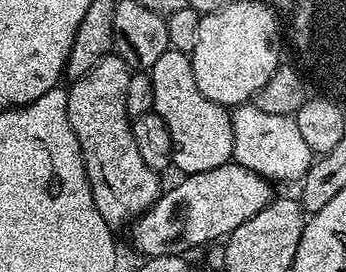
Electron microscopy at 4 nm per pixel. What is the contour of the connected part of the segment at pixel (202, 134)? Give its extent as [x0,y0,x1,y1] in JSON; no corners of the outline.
[150,49,234,175]

